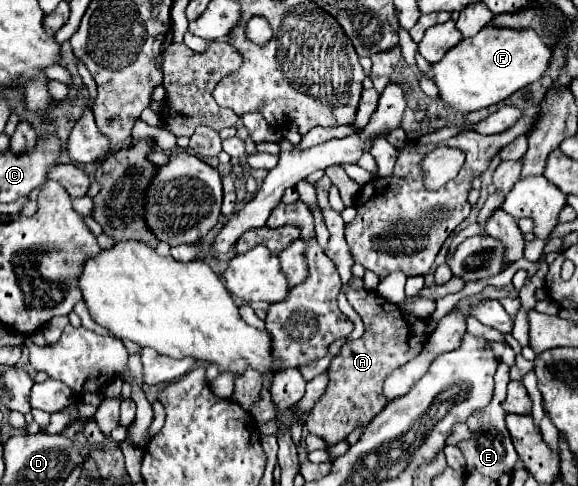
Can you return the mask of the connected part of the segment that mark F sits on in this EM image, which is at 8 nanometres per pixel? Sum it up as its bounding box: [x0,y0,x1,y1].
[433,24,553,112]

